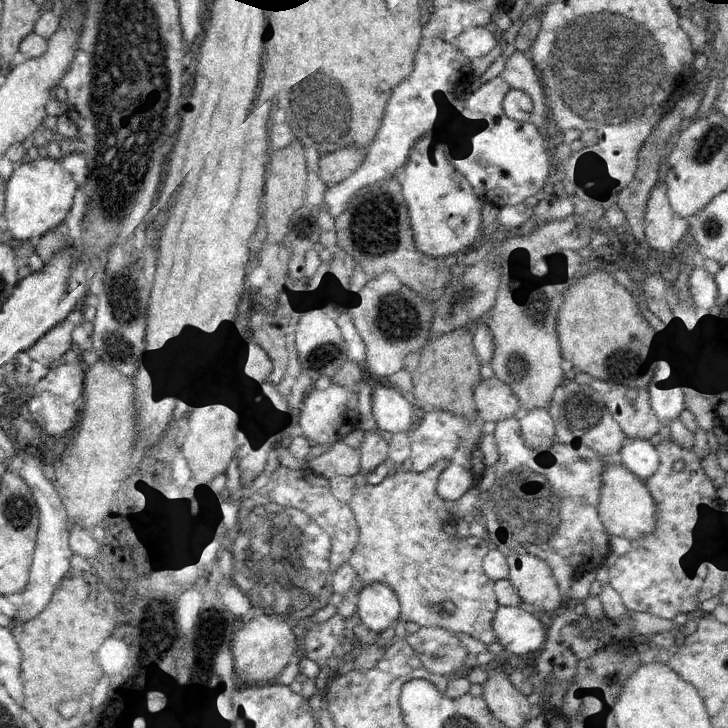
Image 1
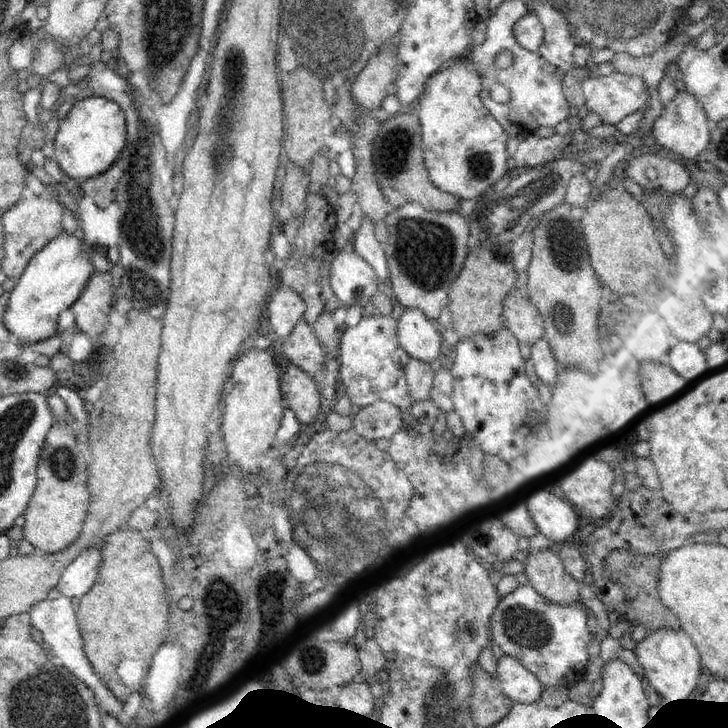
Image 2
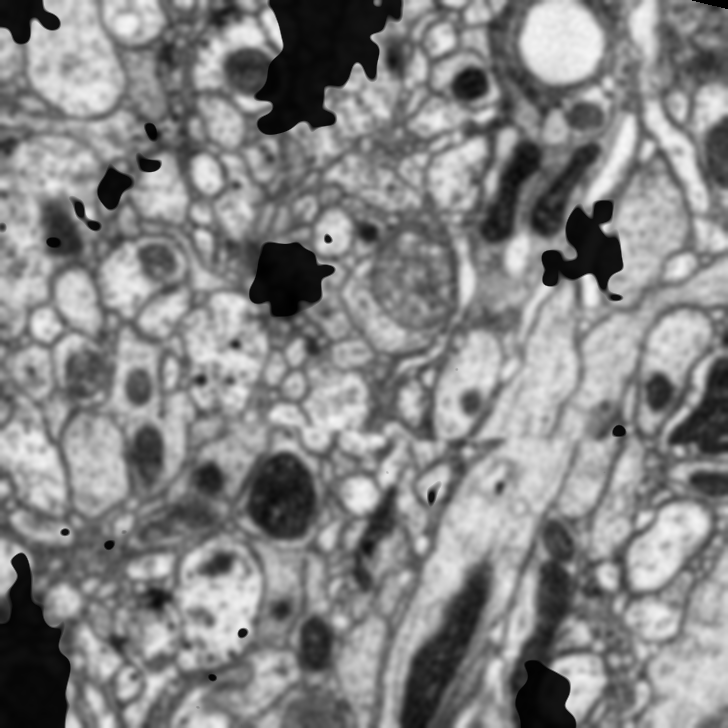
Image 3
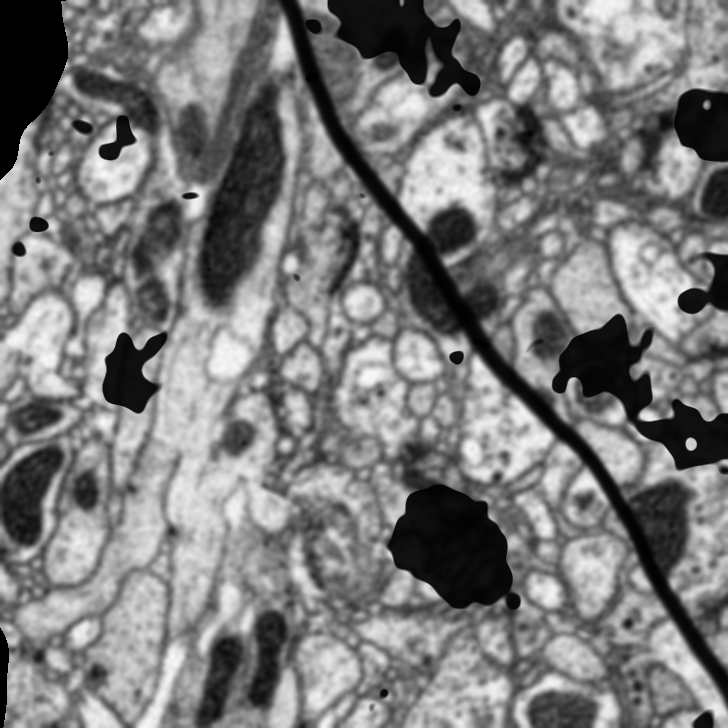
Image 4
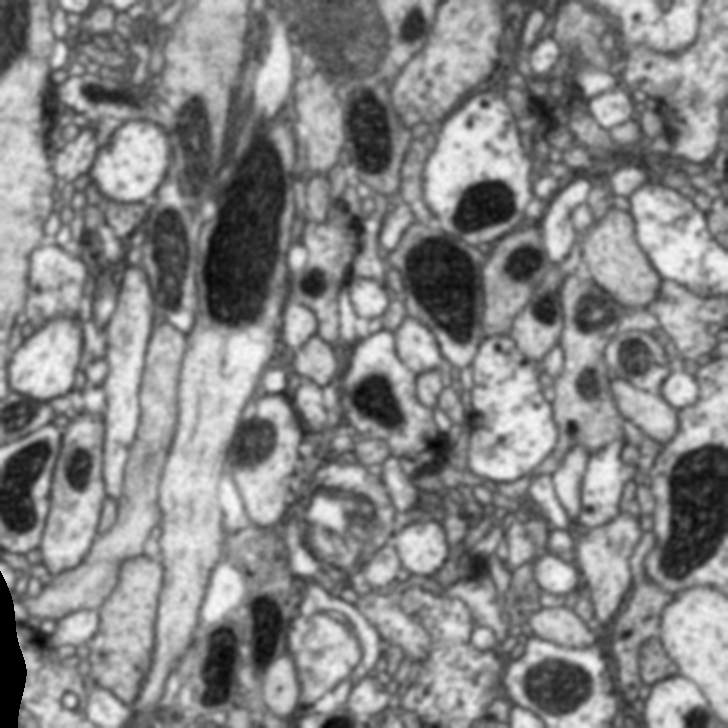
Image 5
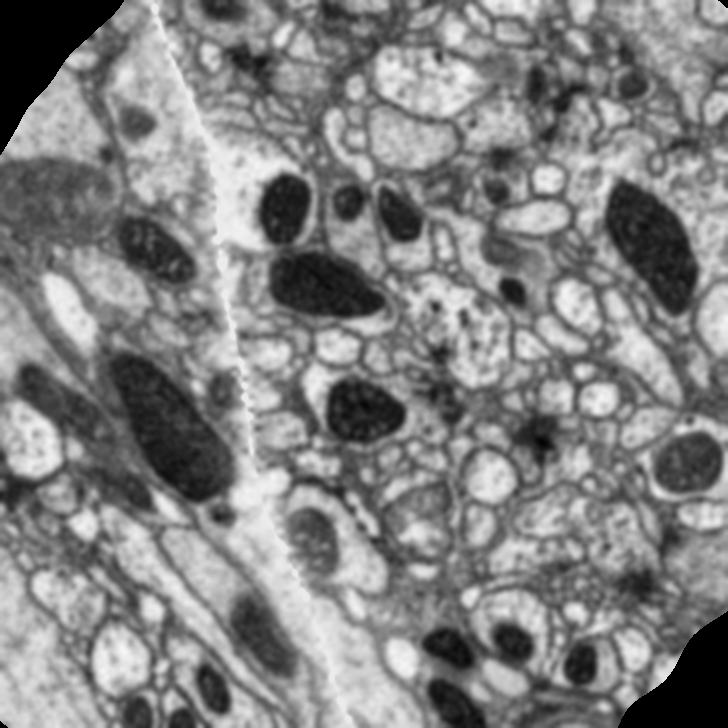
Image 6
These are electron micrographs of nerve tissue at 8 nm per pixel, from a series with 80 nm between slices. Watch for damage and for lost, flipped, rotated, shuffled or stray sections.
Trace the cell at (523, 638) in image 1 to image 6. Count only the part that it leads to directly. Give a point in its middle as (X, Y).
(598, 398)

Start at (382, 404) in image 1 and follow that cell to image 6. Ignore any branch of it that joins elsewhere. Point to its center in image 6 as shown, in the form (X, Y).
(334, 344)

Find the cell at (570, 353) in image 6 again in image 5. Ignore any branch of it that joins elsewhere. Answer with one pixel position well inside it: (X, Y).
(568, 479)

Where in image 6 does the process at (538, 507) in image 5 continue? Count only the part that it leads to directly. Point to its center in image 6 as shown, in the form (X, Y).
(527, 344)

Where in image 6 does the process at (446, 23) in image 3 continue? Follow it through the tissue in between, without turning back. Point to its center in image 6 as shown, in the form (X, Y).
(636, 651)

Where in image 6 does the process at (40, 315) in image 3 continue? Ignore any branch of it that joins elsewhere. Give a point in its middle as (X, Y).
(548, 179)

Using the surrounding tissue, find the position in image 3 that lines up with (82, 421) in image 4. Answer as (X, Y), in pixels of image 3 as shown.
(674, 466)

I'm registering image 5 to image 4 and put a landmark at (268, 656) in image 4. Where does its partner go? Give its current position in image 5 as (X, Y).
(266, 636)

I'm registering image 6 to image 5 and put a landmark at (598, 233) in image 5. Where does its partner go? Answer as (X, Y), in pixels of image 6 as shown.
(381, 138)

